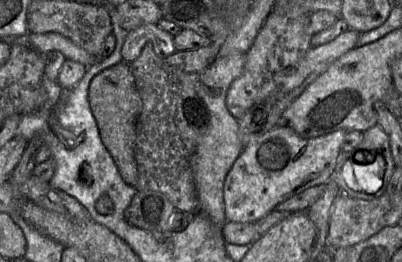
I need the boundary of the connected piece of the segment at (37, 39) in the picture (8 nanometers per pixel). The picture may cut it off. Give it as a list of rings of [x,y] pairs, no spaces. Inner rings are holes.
[[[28,33],[28,37],[29,45],[40,54],[58,51],[63,54],[66,59],[79,62],[86,67],[99,61],[96,56],[89,54],[86,50],[59,33]]]

